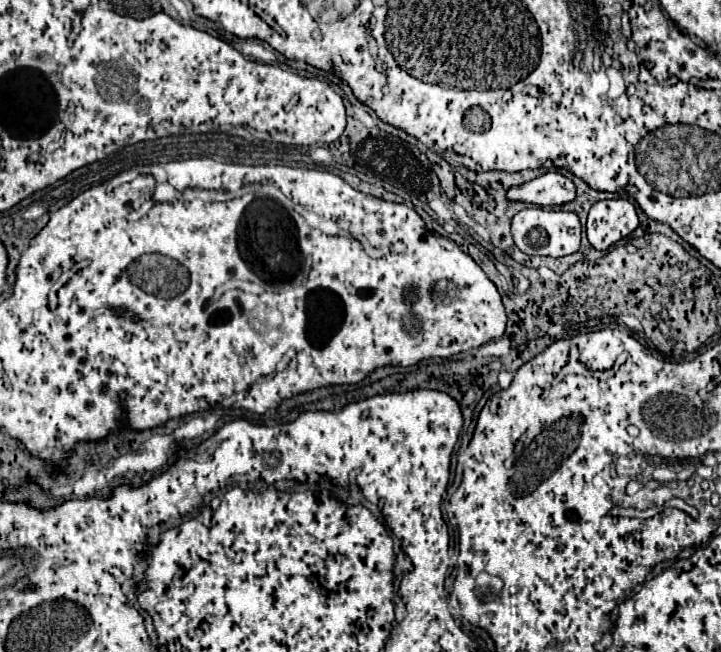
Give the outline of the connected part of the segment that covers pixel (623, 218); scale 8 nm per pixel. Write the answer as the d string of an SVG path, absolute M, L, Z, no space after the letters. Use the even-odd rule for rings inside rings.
M627 199L597 201L587 217L587 239L595 249L605 251L609 245L633 233L637 225L635 207Z

